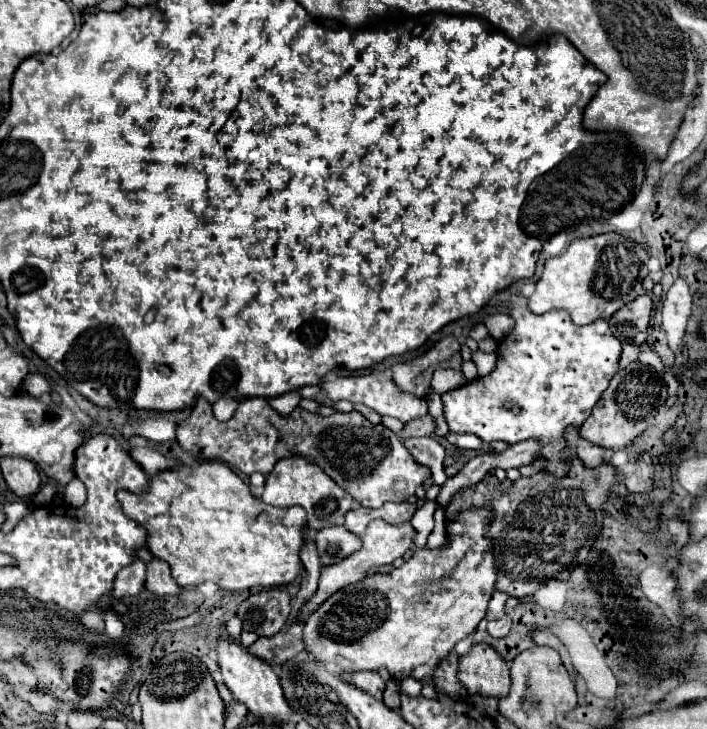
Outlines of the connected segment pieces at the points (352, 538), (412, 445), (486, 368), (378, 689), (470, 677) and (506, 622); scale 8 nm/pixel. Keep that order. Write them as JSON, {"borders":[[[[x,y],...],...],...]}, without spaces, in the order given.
{"borders":[[[[345,526],[319,530],[315,536],[315,542],[317,542],[319,558],[325,566],[345,560],[347,556],[361,550],[363,546],[363,542],[355,534],[351,534]]],[[[407,438],[407,440],[403,440],[403,444],[409,452],[413,452],[413,456],[417,458],[419,464],[425,464],[431,468],[435,484],[439,484],[439,486],[445,484],[445,480],[447,480],[447,474],[443,468],[445,448],[435,438]]],[[[481,350],[473,352],[473,362],[477,364],[479,376],[487,376],[487,374],[495,368],[495,360],[497,360],[495,354],[485,354],[485,352],[481,352]]],[[[357,672],[357,674],[351,678],[351,682],[353,682],[359,690],[371,694],[375,700],[381,700],[381,694],[383,694],[383,690],[385,690],[385,684],[383,684],[383,680],[379,678],[377,672]]],[[[487,644],[473,646],[459,658],[459,682],[469,694],[505,698],[509,692],[509,668],[505,660]]],[[[501,616],[499,620],[493,620],[487,624],[487,632],[493,636],[493,638],[505,638],[511,630],[511,618],[509,616]]]]}

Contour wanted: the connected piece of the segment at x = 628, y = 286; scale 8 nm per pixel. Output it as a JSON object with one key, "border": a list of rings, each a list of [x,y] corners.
{"border":[[[619,234],[577,238],[565,254],[545,262],[545,272],[539,278],[527,306],[533,314],[565,310],[577,326],[591,324],[597,318],[611,318],[619,308],[645,292],[639,284],[645,260],[647,252]]]}

